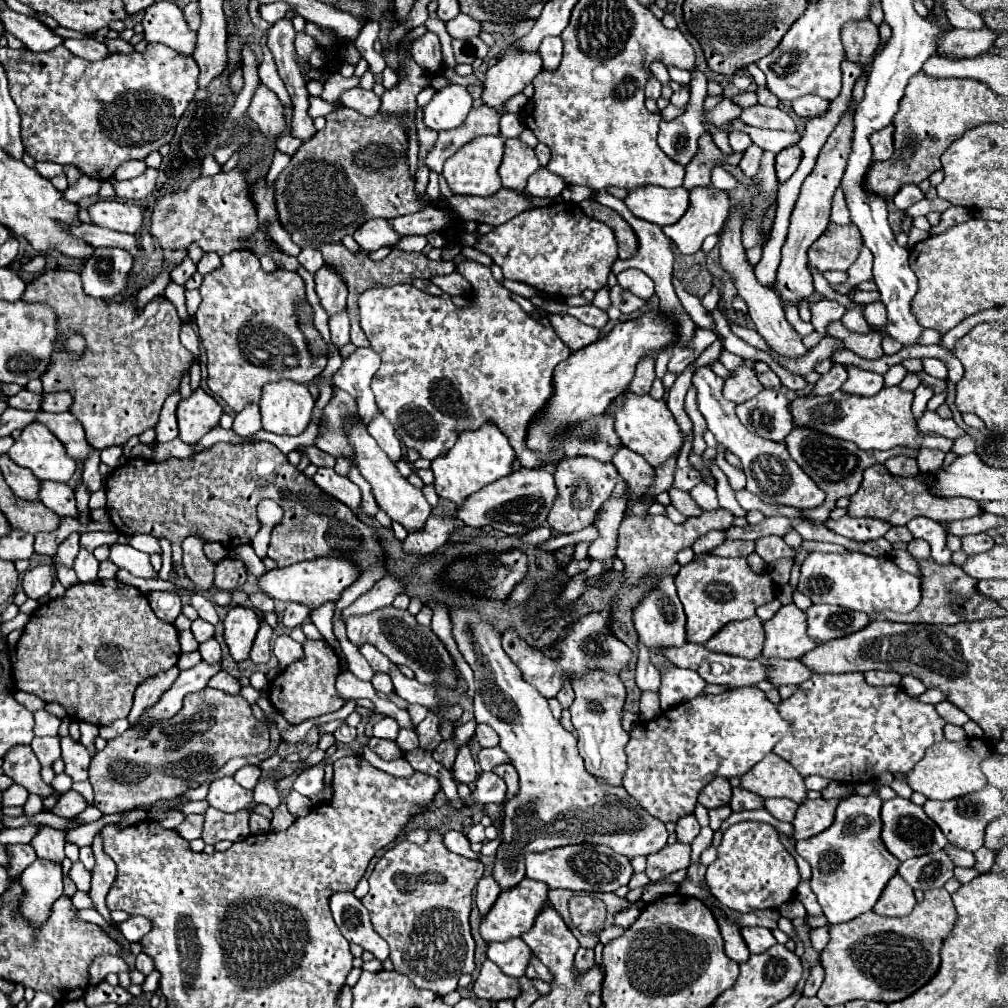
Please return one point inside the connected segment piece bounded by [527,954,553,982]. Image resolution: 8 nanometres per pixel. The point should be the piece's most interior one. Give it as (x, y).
(535, 969)

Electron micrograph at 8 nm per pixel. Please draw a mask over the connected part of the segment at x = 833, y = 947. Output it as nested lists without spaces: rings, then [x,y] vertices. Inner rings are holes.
[[[945,888],[925,892],[925,900],[909,916],[881,918],[875,912],[861,914],[845,924],[831,926],[831,940],[821,952],[825,980],[817,998],[825,1006],[849,1000],[879,1000],[885,1004],[907,998],[939,968],[939,948],[955,922],[955,906]]]

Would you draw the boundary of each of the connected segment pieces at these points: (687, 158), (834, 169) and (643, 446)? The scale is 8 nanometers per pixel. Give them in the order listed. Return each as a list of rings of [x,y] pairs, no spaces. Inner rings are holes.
[[[701,72],[691,76],[691,100],[687,110],[671,122],[659,124],[659,148],[681,166],[687,166],[697,154],[697,140],[705,132],[703,102],[707,98],[707,78]]]
[[[851,100],[847,104],[847,110],[843,112],[839,124],[835,126],[835,130],[831,132],[831,136],[823,144],[813,172],[805,178],[805,182],[801,186],[799,200],[797,200],[795,210],[791,214],[789,234],[787,234],[785,244],[783,244],[783,258],[781,258],[781,264],[779,264],[779,270],[777,270],[777,280],[775,280],[777,290],[781,292],[781,300],[787,300],[791,304],[797,304],[799,298],[807,298],[807,296],[813,294],[813,276],[807,268],[807,250],[823,234],[823,230],[829,224],[833,194],[841,186],[843,170],[847,168],[847,158],[851,154],[853,116],[855,116],[855,110],[853,110],[853,100]]]
[[[627,390],[617,400],[613,400],[613,414],[615,414],[615,432],[621,444],[643,454],[651,466],[659,466],[681,448],[683,436],[665,400],[655,400],[649,394],[647,396],[631,394],[631,390]]]

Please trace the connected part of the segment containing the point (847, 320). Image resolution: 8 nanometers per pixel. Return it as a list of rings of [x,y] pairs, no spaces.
[[[859,308],[847,310],[847,312],[843,314],[841,322],[843,322],[843,326],[847,326],[847,330],[851,330],[851,332],[857,332],[857,334],[869,334],[869,332],[871,332],[871,328],[869,328],[869,324],[865,322],[865,318],[863,318],[863,314],[861,314]]]

